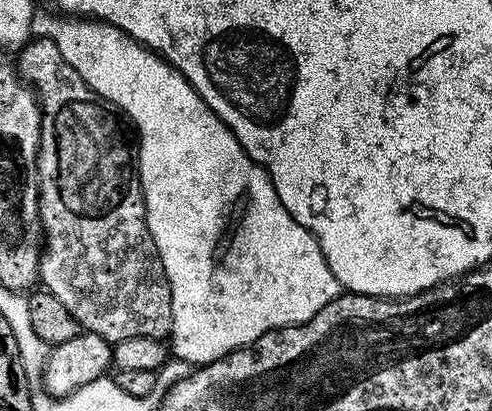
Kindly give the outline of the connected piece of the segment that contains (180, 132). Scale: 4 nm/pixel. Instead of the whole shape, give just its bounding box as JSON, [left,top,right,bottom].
[42,16,341,366]

